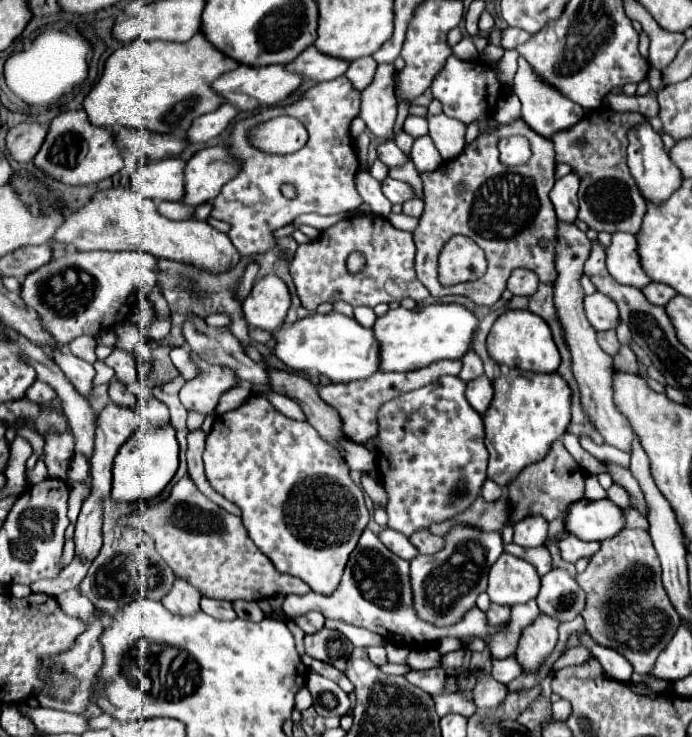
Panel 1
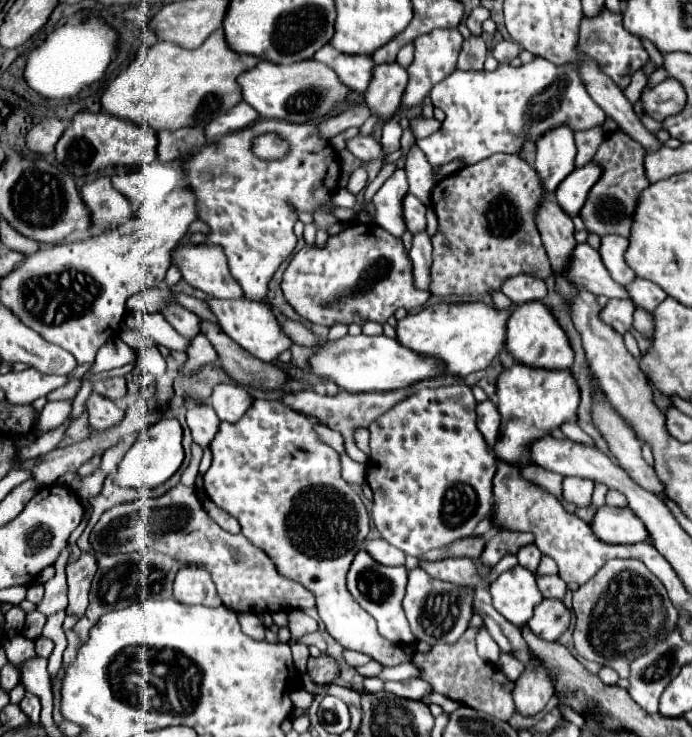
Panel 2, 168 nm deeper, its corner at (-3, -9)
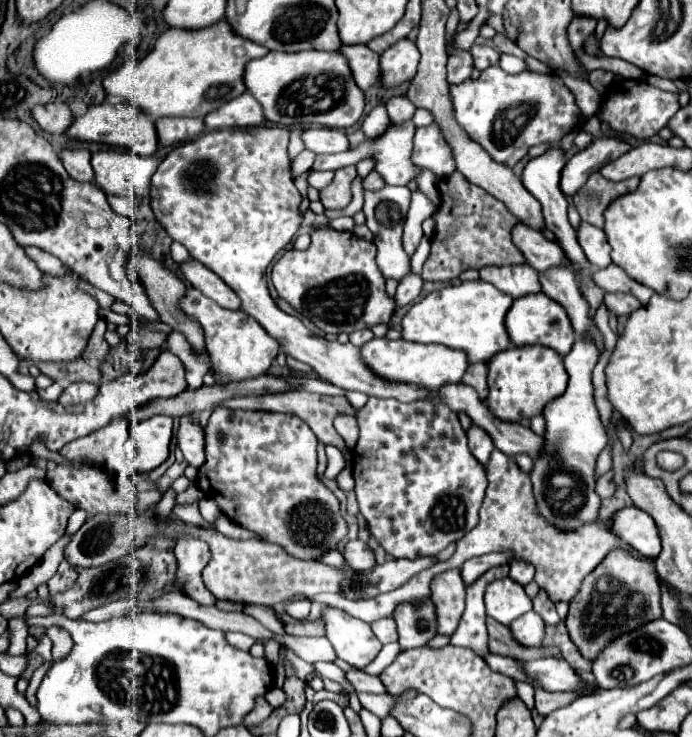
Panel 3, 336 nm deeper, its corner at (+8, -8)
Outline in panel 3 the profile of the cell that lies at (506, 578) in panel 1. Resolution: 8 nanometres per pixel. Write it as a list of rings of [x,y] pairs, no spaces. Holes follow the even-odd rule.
[[[502,578],[488,584],[484,604],[486,614],[504,626],[532,610],[532,600],[526,596],[524,588],[516,584],[512,578]]]

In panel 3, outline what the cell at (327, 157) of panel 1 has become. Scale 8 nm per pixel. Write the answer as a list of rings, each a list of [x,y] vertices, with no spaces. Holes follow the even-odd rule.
[[[252,126],[252,128],[232,128],[232,130],[210,130],[200,134],[198,138],[184,142],[168,152],[168,156],[160,162],[156,174],[152,176],[152,188],[150,188],[150,206],[154,210],[154,216],[158,224],[168,232],[168,236],[190,252],[190,256],[198,262],[202,262],[206,268],[216,272],[242,300],[242,310],[256,318],[264,330],[274,336],[282,350],[296,360],[312,366],[316,374],[344,390],[356,390],[366,396],[376,398],[396,398],[398,402],[416,402],[416,400],[432,400],[436,404],[444,404],[456,414],[464,412],[470,416],[472,424],[480,426],[484,432],[490,434],[494,446],[502,450],[508,456],[516,454],[528,454],[530,458],[536,458],[542,450],[544,438],[534,434],[530,428],[518,424],[518,422],[500,422],[500,418],[492,418],[492,412],[484,406],[484,402],[478,398],[476,390],[468,384],[444,384],[440,390],[424,390],[424,386],[412,386],[406,382],[388,382],[374,374],[362,360],[360,348],[340,342],[328,342],[326,338],[314,336],[296,316],[284,314],[274,300],[268,294],[266,286],[266,266],[272,262],[272,258],[292,240],[292,236],[298,232],[302,224],[300,214],[300,192],[292,182],[290,176],[290,160],[286,154],[288,148],[288,130],[284,128],[268,128],[268,126]]]

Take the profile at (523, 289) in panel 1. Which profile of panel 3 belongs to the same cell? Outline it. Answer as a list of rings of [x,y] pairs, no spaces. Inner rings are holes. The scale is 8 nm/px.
[[[528,264],[484,266],[484,270],[480,270],[480,278],[494,284],[504,294],[512,294],[512,298],[540,292],[538,272],[532,270],[532,266]]]

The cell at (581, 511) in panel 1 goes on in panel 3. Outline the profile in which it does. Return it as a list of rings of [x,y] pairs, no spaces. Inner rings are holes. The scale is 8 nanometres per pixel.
[[[624,508],[612,516],[612,534],[622,538],[642,556],[656,558],[660,554],[660,534],[650,514],[640,508]]]

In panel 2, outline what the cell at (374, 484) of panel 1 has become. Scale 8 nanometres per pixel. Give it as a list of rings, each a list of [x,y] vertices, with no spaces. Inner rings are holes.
[[[341,455],[341,461],[343,461],[342,477],[345,477],[348,483],[361,487],[365,483],[365,469],[367,469],[367,465],[365,463],[355,463],[347,455]]]

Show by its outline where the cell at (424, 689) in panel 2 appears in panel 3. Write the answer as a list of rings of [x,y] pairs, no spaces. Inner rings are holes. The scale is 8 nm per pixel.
[[[348,670],[346,672],[346,678],[348,682],[354,686],[356,692],[372,692],[372,694],[384,694],[384,684],[380,682],[378,676],[370,676],[366,672],[354,672],[354,670]]]

